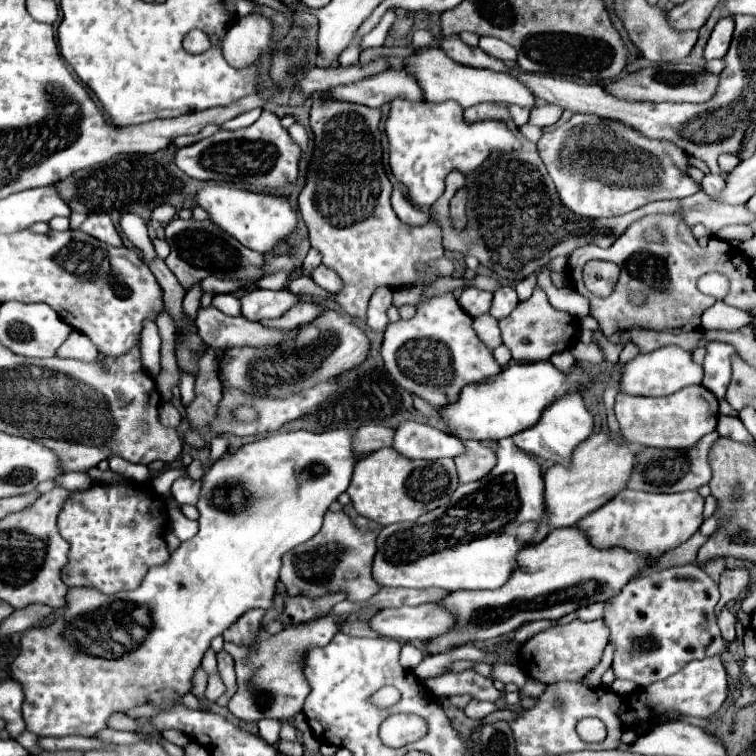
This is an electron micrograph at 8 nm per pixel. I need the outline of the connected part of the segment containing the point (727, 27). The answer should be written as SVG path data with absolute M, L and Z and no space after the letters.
M724 17L716 23L708 43L706 43L706 49L704 49L704 59L706 61L712 61L712 59L722 59L728 51L728 45L730 45L730 39L732 39L732 31L734 31L734 21L732 17Z

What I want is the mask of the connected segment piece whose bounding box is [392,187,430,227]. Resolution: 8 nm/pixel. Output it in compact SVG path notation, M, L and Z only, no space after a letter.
M394 189L392 191L392 209L396 211L396 215L398 215L398 219L400 221L404 221L404 223L408 223L408 225L424 225L424 223L428 223L428 213L426 211L422 211L422 209L418 209L418 207L414 207L406 197L404 197L404 193L402 193L402 189Z

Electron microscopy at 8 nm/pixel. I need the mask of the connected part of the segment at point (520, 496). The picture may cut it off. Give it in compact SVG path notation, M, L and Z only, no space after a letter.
M506 437L506 439L500 439L498 441L498 463L496 467L480 481L474 481L474 483L466 483L466 485L460 485L456 491L454 491L454 497L448 501L448 505L442 505L430 513L424 513L420 515L420 519L416 519L414 523L394 523L394 525L388 525L384 527L380 533L378 533L378 551L374 555L374 563L372 563L372 577L376 579L376 583L380 583L382 587L406 587L406 589L428 589L428 587L440 587L440 589L446 589L446 591L458 591L458 589L498 589L500 585L506 583L506 579L510 577L510 573L516 569L516 553L522 549L525 545L538 543L542 541L550 527L546 525L546 519L544 519L544 483L542 483L542 473L540 473L540 463L534 455L528 455L526 451L520 451L514 443L512 443L512 437Z

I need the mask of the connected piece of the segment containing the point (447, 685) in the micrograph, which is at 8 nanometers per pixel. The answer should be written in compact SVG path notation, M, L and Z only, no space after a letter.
M464 669L458 673L444 673L440 677L432 677L424 681L426 689L430 689L436 697L450 697L450 695L472 695L478 701L496 701L500 691L492 685L490 679L478 675L474 669Z

